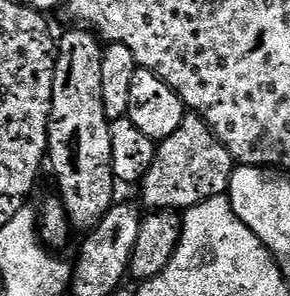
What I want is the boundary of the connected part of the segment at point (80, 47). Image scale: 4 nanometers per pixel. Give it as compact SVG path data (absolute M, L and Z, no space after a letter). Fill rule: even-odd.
M73 26L57 46L47 164L53 167L65 215L81 234L93 231L115 203L110 123L103 110L102 41L84 27Z

